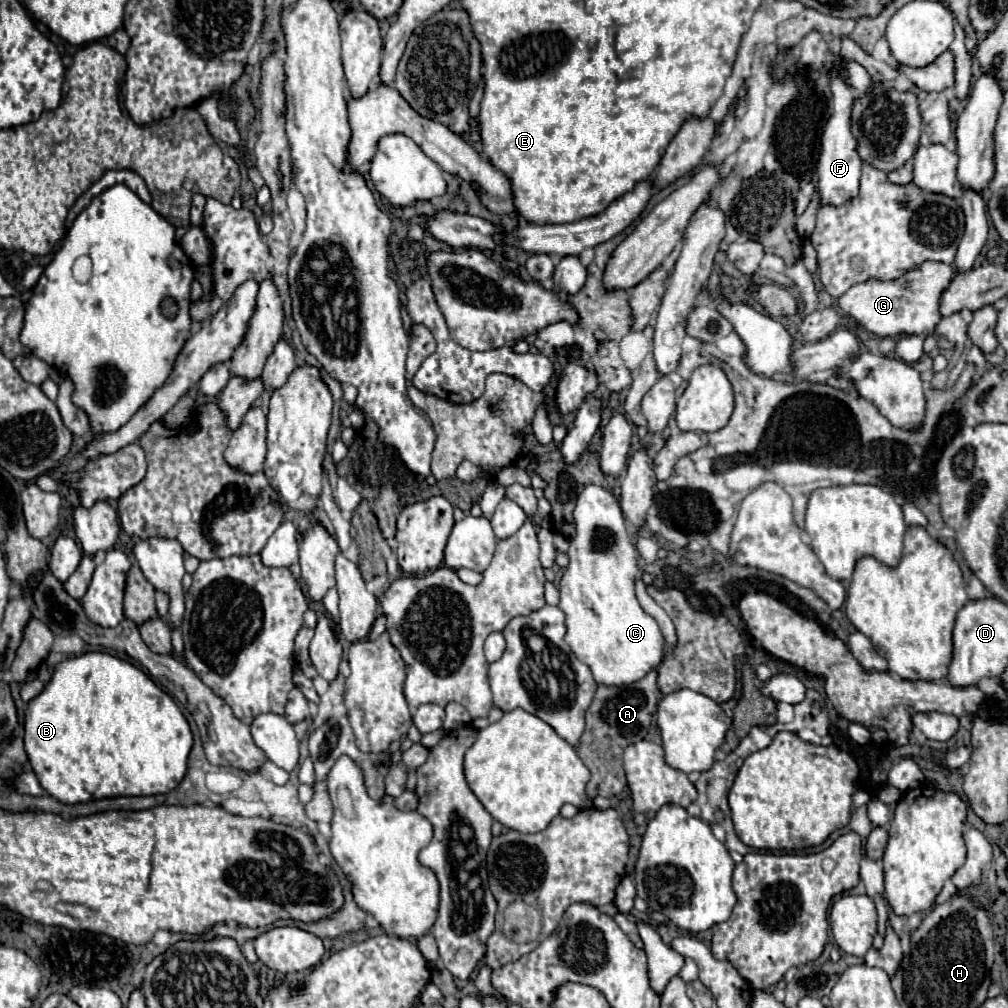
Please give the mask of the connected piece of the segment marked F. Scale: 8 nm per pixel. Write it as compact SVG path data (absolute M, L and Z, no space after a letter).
M834 58L834 70L832 70L832 80L830 80L830 88L834 92L834 116L828 120L828 124L824 126L822 132L822 150L820 150L820 158L816 164L816 172L818 172L818 198L820 204L826 206L842 206L844 202L854 200L854 196L858 196L858 180L860 180L860 168L862 168L862 160L856 152L856 138L850 132L850 110L852 110L852 88L842 80L842 78L834 78L834 72L842 66L842 58Z

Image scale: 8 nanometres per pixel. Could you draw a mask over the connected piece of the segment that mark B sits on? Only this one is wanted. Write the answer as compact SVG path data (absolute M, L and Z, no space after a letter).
M86 652L56 664L50 682L28 702L24 746L40 786L64 804L78 804L94 798L152 796L174 790L186 774L192 732L174 700L140 668L104 652Z

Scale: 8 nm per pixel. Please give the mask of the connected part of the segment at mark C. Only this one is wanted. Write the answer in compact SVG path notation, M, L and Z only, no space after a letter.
M586 486L578 496L576 510L576 536L570 538L570 564L560 580L560 608L566 614L566 636L564 642L570 646L574 656L590 666L596 684L604 686L626 686L644 678L650 670L654 670L664 656L664 636L656 624L656 620L646 614L634 594L636 580L636 546L632 536L626 530L622 510L612 492L600 486Z

